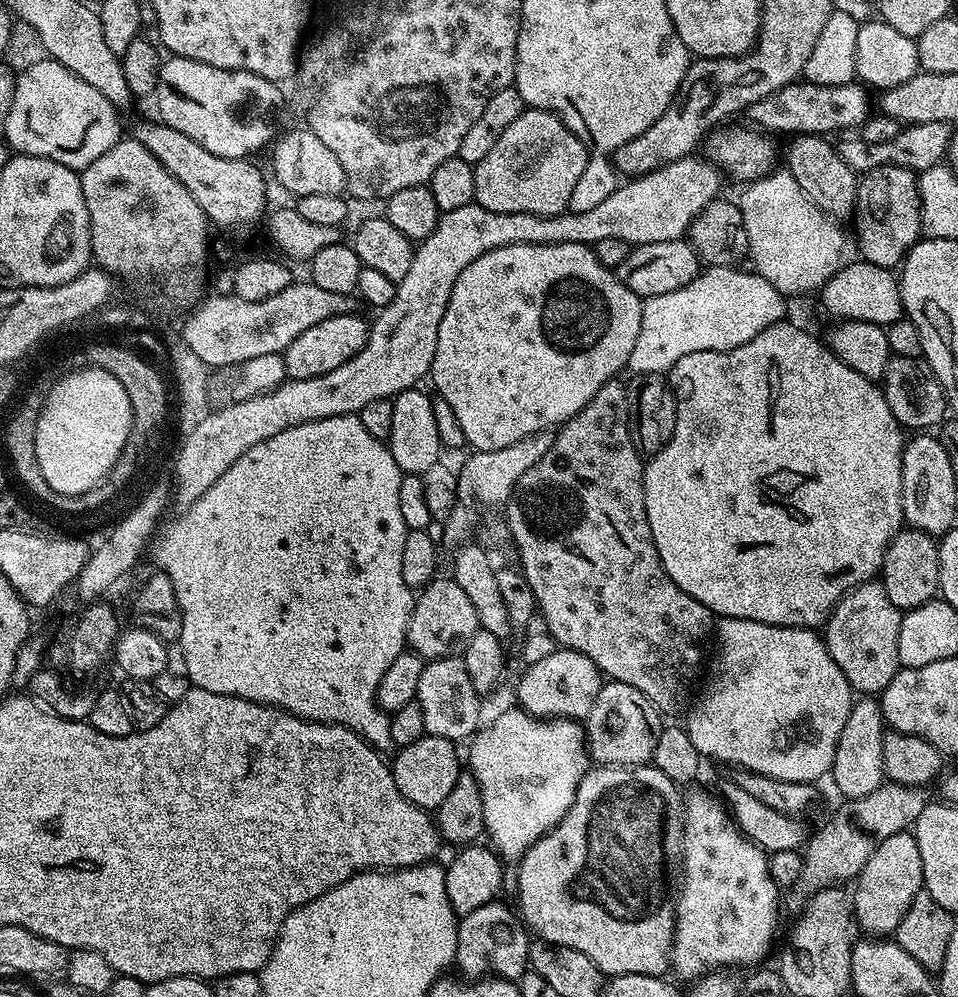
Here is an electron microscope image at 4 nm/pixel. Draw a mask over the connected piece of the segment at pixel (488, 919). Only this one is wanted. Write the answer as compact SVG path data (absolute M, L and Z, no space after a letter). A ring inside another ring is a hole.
M493 902L486 906L478 906L478 910L470 910L459 921L458 946L456 947L455 967L461 968L463 975L468 978L499 978L501 980L519 981L525 972L529 971L528 946L530 932L522 923L521 917L512 912L501 902Z

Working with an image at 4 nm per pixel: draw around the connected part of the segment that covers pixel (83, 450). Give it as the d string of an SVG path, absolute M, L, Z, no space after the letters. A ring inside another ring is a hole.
M84 367L61 375L51 385L51 391L43 397L42 407L36 418L34 438L38 466L50 490L63 496L83 496L84 492L95 489L99 480L101 482L108 476L115 460L124 452L131 424L130 400L122 388L122 383L112 374L104 369Z

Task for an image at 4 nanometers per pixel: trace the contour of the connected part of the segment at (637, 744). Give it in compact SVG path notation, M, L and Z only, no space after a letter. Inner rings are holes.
M617 680L600 685L598 698L594 698L594 706L590 706L590 714L586 718L586 743L588 755L600 766L644 766L654 754L654 746L658 746L660 732L666 726L660 721L662 714L634 686L626 686Z

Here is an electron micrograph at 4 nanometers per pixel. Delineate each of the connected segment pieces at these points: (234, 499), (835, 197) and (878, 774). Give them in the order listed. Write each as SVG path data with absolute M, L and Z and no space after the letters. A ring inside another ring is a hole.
M353 414L306 422L302 426L294 426L293 428L282 430L282 434L274 434L274 438L266 438L266 442L258 442L258 446L250 446L250 450L246 450L246 454L242 454L242 458L238 458L238 462L234 462L234 466L230 466L230 470L226 470L226 474L222 474L222 478L218 478L218 482L214 482L214 486L210 486L193 504L187 505L181 511L184 513L169 526L168 533L161 538L160 545L156 548L156 560L160 563L157 564L159 571L165 572L170 578L170 582L174 582L174 594L178 594L178 606L182 610L182 634L178 641L178 647L180 647L180 656L184 659L182 668L187 675L189 685L193 688L210 690L210 694L237 696L255 704L271 704L274 708L282 708L291 716L301 716L301 718L309 722L340 724L343 728L349 728L351 732L357 732L377 752L381 754L391 753L396 748L394 738L390 738L390 722L392 718L389 713L383 712L379 704L377 704L376 695L378 694L378 686L382 682L382 674L386 674L386 670L390 670L390 665L394 663L394 658L398 658L398 654L405 651L408 643L408 627L412 617L412 605L414 603L414 589L406 586L405 580L402 579L402 546L406 546L406 534L409 528L406 526L406 522L402 522L402 510L398 506L398 486L402 486L402 473L398 462L394 462L387 443L374 438L374 434L369 434L366 431L366 426L362 426L359 415Z
M796 134L791 137L788 144L788 164L786 171L802 186L802 194L814 202L827 216L832 217L837 222L844 222L844 219L851 217L854 212L856 202L856 186L858 183L857 173L842 162L840 153L835 143L831 144L831 139L823 135L806 136Z
M860 698L850 710L850 718L846 718L846 726L842 726L842 738L838 738L838 750L834 750L834 762L830 780L836 783L844 800L866 798L866 794L874 794L886 777L882 766L882 742L886 725L880 709L880 701L876 698Z

